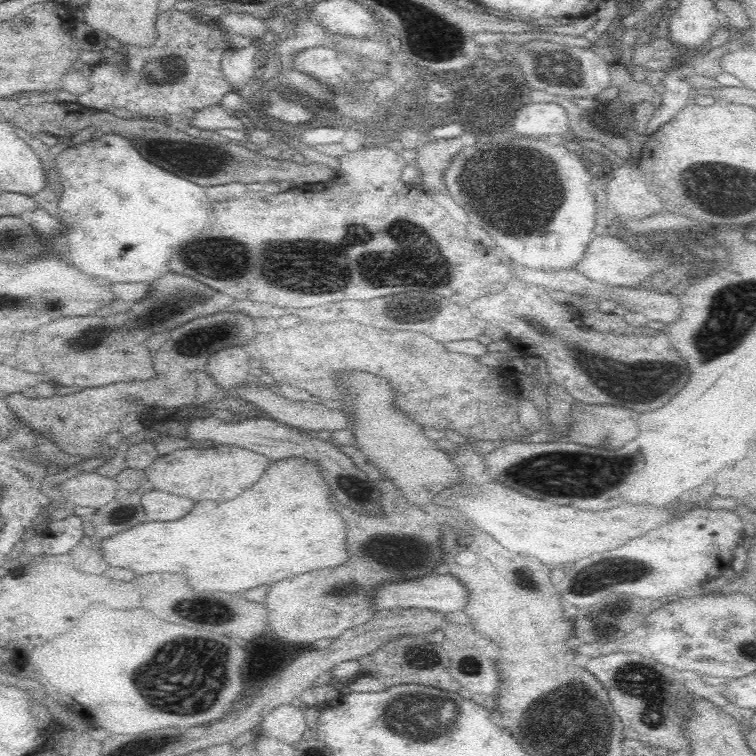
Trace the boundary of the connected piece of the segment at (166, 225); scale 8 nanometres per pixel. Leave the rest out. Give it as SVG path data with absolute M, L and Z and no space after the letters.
M99 133L86 144L70 146L58 156L56 168L64 186L58 218L64 224L64 236L68 238L72 264L78 266L84 274L102 276L115 283L149 284L166 268L174 248L194 238L204 228L208 220L209 196L205 187L167 170L164 172L128 146L130 142L126 138Z

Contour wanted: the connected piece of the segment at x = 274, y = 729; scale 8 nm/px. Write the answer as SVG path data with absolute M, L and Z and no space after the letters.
M292 703L274 707L260 720L258 728L262 729L266 736L294 746L292 742L302 738L306 730L311 730L304 719L303 709L301 705Z

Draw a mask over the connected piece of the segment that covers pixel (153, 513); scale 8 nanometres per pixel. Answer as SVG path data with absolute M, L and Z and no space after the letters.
M150 490L140 496L140 504L150 520L178 520L194 506L194 502L188 498L172 496L160 490Z

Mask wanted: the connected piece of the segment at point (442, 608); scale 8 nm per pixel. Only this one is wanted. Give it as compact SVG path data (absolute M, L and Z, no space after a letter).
M428 576L422 580L412 580L412 582L402 582L402 584L386 584L382 590L376 588L375 602L377 609L396 610L396 609L428 609L450 614L456 610L464 610L468 606L468 588L458 582L454 576Z

